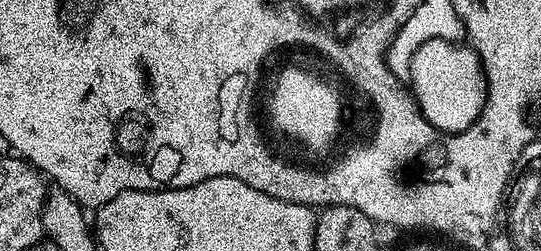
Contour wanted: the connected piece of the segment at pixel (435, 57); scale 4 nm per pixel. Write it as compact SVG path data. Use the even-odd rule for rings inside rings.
M430 39L429 42L425 42L413 54L408 81L422 119L426 120L434 131L441 134L455 135L464 132L487 106L487 73L475 49L465 44L445 39Z

